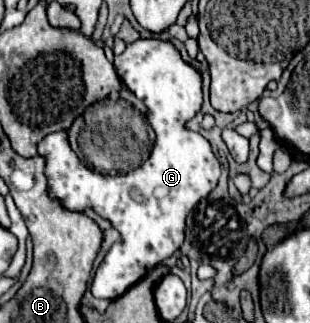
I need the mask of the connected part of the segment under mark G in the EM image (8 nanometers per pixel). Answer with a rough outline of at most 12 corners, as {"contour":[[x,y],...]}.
{"contour":[[189,129],[125,175],[101,175],[65,131],[39,143],[49,195],[121,233],[91,293],[123,295],[185,239],[221,165]]}

